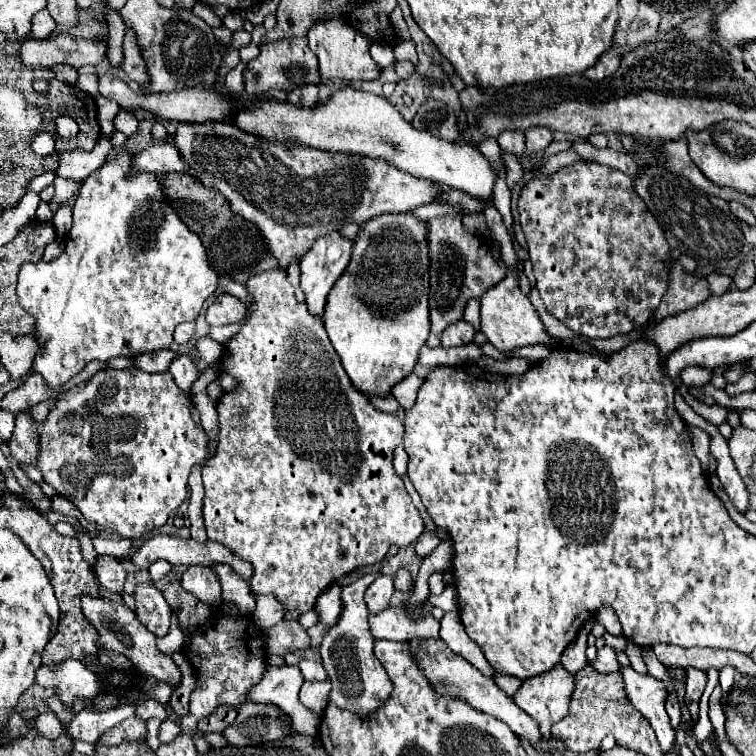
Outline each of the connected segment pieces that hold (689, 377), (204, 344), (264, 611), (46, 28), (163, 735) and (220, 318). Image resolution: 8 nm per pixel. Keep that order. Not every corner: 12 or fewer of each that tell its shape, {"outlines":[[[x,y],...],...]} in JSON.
{"outlines":[[[703,368],[683,370],[685,386],[701,388],[711,380],[711,370]],[[199,338],[197,360],[211,366],[221,358],[223,344]],[[255,598],[253,622],[267,630],[281,622],[275,598]],[[43,8],[31,20],[31,38],[49,38],[55,20]],[[165,720],[159,728],[161,744],[179,734],[179,724]],[[219,294],[207,308],[211,326],[235,324],[245,318],[243,300]]]}

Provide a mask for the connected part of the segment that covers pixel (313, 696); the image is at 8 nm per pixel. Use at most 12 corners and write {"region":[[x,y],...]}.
{"region":[[305,682],[301,704],[323,714],[331,682]]}

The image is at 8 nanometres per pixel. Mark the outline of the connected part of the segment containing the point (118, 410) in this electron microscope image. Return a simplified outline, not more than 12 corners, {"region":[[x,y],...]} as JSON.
{"region":[[99,370],[51,406],[37,468],[141,538],[211,458],[171,374]]}

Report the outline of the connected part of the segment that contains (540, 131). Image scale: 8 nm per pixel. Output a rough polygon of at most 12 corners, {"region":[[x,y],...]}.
{"region":[[545,128],[525,132],[527,154],[539,154],[553,142]]}

